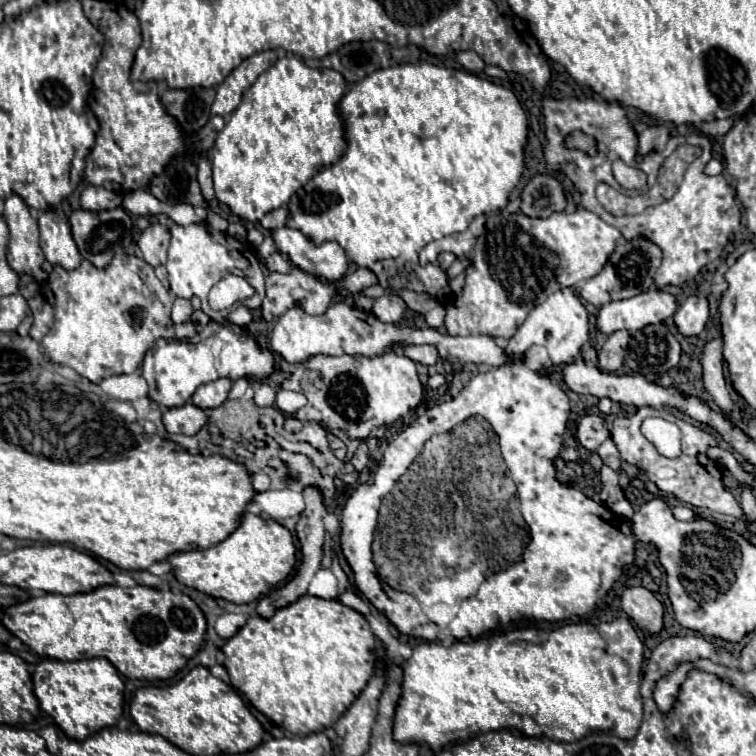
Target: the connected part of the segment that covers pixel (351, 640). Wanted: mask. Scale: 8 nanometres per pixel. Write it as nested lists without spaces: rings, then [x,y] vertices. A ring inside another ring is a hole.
[[[302,596],[298,602],[294,602],[294,604],[286,606],[286,608],[276,610],[276,614],[274,614],[272,618],[268,618],[268,620],[264,620],[264,618],[260,618],[260,616],[252,616],[252,618],[248,620],[248,624],[246,624],[244,628],[240,628],[240,630],[238,630],[230,640],[226,640],[226,644],[222,646],[222,652],[224,652],[224,656],[226,656],[226,658],[224,658],[224,668],[226,668],[228,674],[230,674],[232,686],[234,686],[236,690],[240,690],[240,692],[248,698],[248,702],[250,702],[252,706],[256,706],[264,716],[268,716],[272,722],[276,722],[276,724],[282,726],[284,730],[288,730],[288,732],[292,732],[292,734],[296,734],[296,736],[308,736],[308,734],[314,734],[314,732],[322,732],[322,730],[332,728],[332,726],[336,724],[336,720],[348,710],[348,706],[350,706],[350,704],[360,696],[360,692],[366,688],[368,680],[372,678],[372,674],[374,674],[374,670],[376,670],[378,644],[376,644],[376,638],[374,638],[374,634],[372,634],[368,622],[366,622],[366,630],[364,630],[364,622],[366,622],[366,618],[364,618],[360,612],[356,612],[356,610],[352,610],[352,608],[348,608],[348,606],[344,606],[344,604],[338,602],[338,600],[324,600],[324,598],[314,598],[314,596]]]

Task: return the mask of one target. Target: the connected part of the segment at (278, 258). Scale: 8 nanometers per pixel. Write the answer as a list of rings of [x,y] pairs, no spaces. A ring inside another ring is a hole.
[[[277,251],[263,260],[263,263],[271,272],[286,273],[289,272],[291,268],[290,262],[286,261]]]

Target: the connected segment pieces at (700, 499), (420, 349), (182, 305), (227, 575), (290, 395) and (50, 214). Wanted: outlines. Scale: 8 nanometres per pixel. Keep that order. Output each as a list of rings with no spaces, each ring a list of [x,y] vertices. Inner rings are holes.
[[[644,406],[644,408],[640,408],[640,410],[638,410],[638,412],[636,412],[636,414],[634,414],[634,416],[630,416],[630,418],[616,418],[616,422],[614,422],[614,428],[612,428],[612,440],[614,440],[614,444],[616,444],[616,446],[618,446],[618,450],[620,450],[620,456],[622,456],[622,460],[626,460],[626,462],[628,462],[628,464],[632,464],[632,466],[636,466],[636,468],[640,468],[640,470],[644,470],[644,472],[646,472],[646,474],[648,474],[648,478],[650,478],[650,480],[652,480],[652,482],[654,482],[654,484],[656,484],[656,486],[658,486],[658,488],[660,488],[660,490],[662,490],[662,492],[664,492],[664,494],[674,494],[674,496],[676,496],[676,498],[678,498],[678,500],[680,500],[680,502],[686,502],[686,504],[692,504],[692,506],[696,506],[696,508],[710,508],[710,510],[714,510],[714,512],[722,512],[722,514],[730,514],[730,516],[734,516],[734,518],[744,518],[744,512],[742,512],[742,508],[740,508],[740,504],[738,504],[738,502],[736,502],[736,498],[734,498],[734,496],[732,496],[732,494],[730,494],[730,492],[728,492],[728,490],[726,490],[726,488],[724,488],[724,486],[722,486],[722,472],[720,472],[720,468],[718,468],[718,466],[716,466],[716,464],[714,464],[714,462],[712,462],[712,460],[708,460],[708,458],[706,458],[706,450],[708,450],[708,446],[716,446],[716,438],[714,438],[714,436],[712,436],[712,434],[708,434],[708,432],[704,432],[704,430],[700,430],[700,428],[698,428],[698,426],[694,426],[694,424],[690,424],[690,422],[686,422],[686,420],[680,420],[680,418],[676,418],[676,416],[674,416],[674,414],[672,414],[672,412],[670,412],[670,410],[666,410],[666,408],[650,408],[650,406]],[[666,420],[670,420],[670,422],[674,422],[674,424],[676,424],[676,426],[678,426],[678,428],[680,428],[680,432],[682,432],[682,454],[680,454],[680,456],[678,456],[678,458],[666,458],[666,456],[662,456],[662,454],[658,454],[658,450],[656,450],[656,448],[654,448],[654,446],[652,446],[652,444],[650,444],[650,442],[648,442],[648,440],[646,440],[646,438],[644,438],[644,434],[670,434],[670,432],[676,432],[676,428],[674,428],[674,426],[670,426],[670,422],[666,421]],[[698,460],[708,460],[708,462],[706,462],[706,466],[702,466],[702,464],[700,464],[700,462],[698,462]]]
[[[394,342],[390,348],[392,348],[394,352],[398,352],[398,354],[408,356],[408,358],[414,360],[414,362],[420,362],[420,364],[426,364],[426,366],[432,366],[432,364],[436,364],[436,360],[438,360],[438,350],[436,350],[436,346],[430,346],[430,344],[404,346],[404,344],[400,344],[400,342]]]
[[[176,298],[172,306],[171,320],[174,324],[188,322],[190,316],[192,316],[192,312],[194,312],[194,310],[192,310],[190,300],[186,300],[186,298]]]
[[[244,514],[238,530],[224,542],[206,550],[178,552],[168,560],[174,566],[174,576],[178,582],[214,598],[234,604],[248,604],[286,582],[296,564],[296,546],[290,530],[276,520]]]
[[[278,390],[278,394],[276,394],[276,406],[278,406],[284,414],[294,416],[304,404],[306,404],[306,396],[300,394],[300,392]]]
[[[46,210],[38,216],[40,248],[50,264],[58,264],[64,270],[80,266],[80,252],[72,238],[70,222],[62,210]]]

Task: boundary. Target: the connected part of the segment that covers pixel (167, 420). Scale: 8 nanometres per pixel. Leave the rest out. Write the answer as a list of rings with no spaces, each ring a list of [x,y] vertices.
[[[186,402],[184,406],[168,408],[162,416],[162,422],[168,432],[194,436],[208,422],[208,416],[202,410],[198,410],[198,406],[194,406],[192,402]]]

